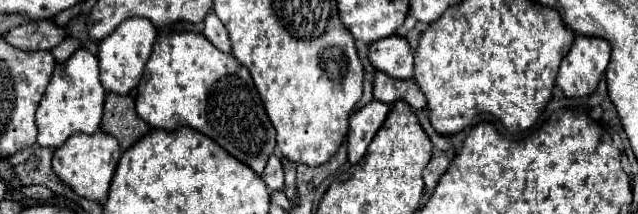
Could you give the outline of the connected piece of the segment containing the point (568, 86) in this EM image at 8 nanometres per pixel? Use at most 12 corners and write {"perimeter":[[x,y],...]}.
{"perimeter":[[576,35],[556,85],[594,93],[610,63],[606,39]]}

